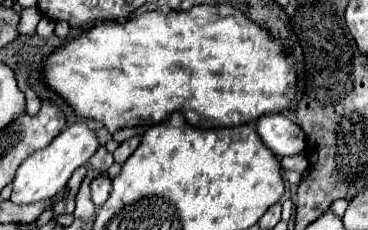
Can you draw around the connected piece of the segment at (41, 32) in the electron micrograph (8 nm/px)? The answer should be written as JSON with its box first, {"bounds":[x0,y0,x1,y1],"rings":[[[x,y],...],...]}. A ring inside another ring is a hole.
{"bounds":[36,17,56,39],"rings":[[[42,17],[40,23],[38,23],[38,27],[36,27],[38,37],[42,37],[42,39],[52,37],[52,35],[54,35],[54,25],[56,25],[54,21],[48,21],[48,17]]]}

